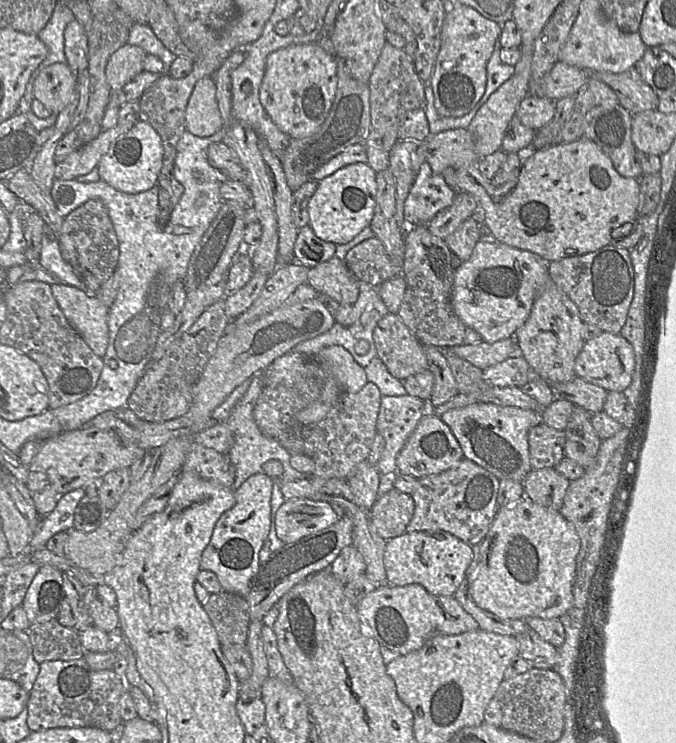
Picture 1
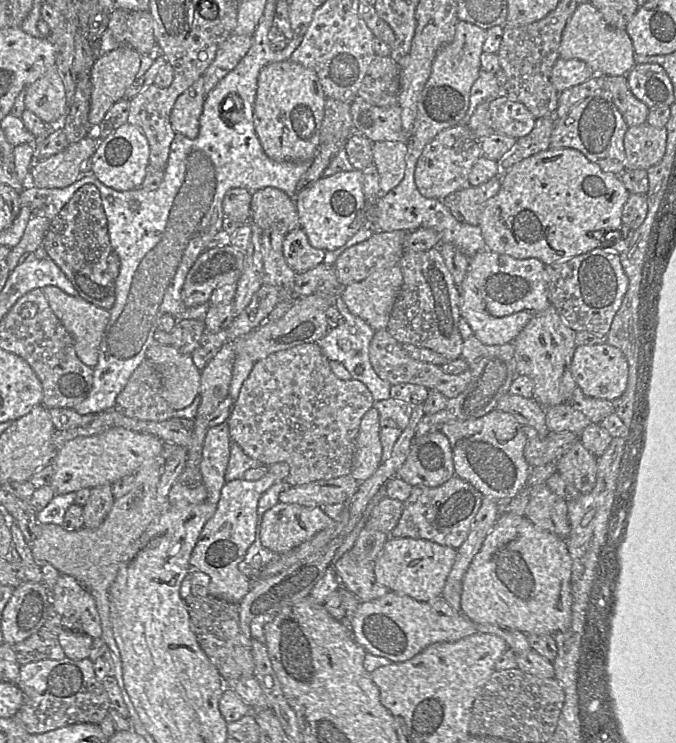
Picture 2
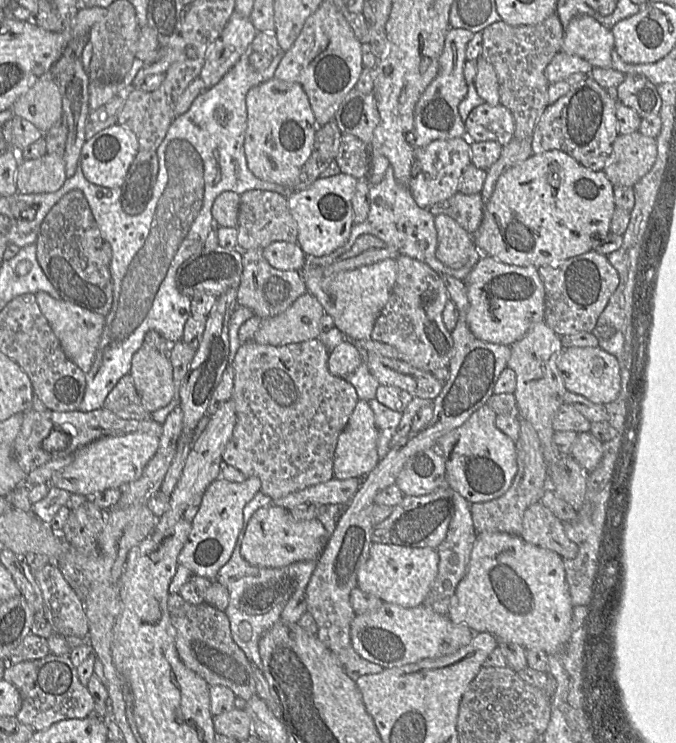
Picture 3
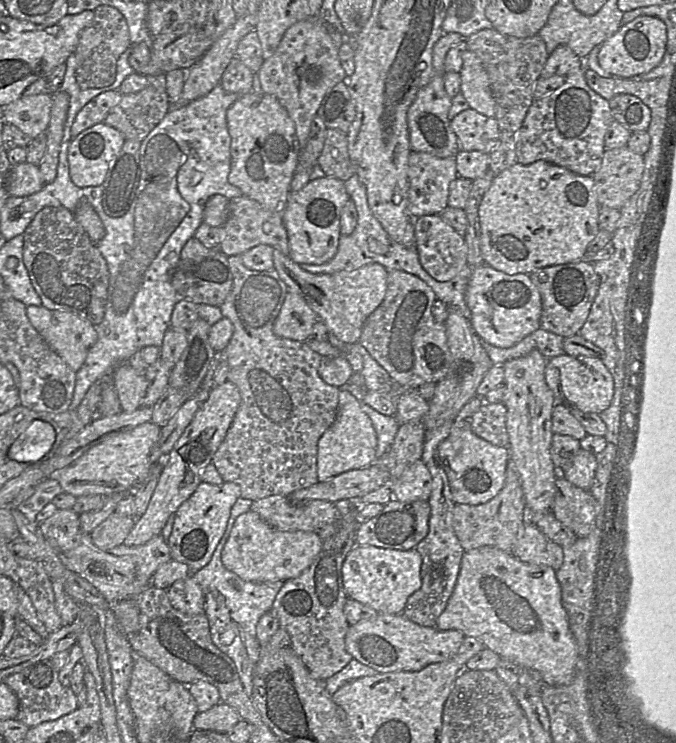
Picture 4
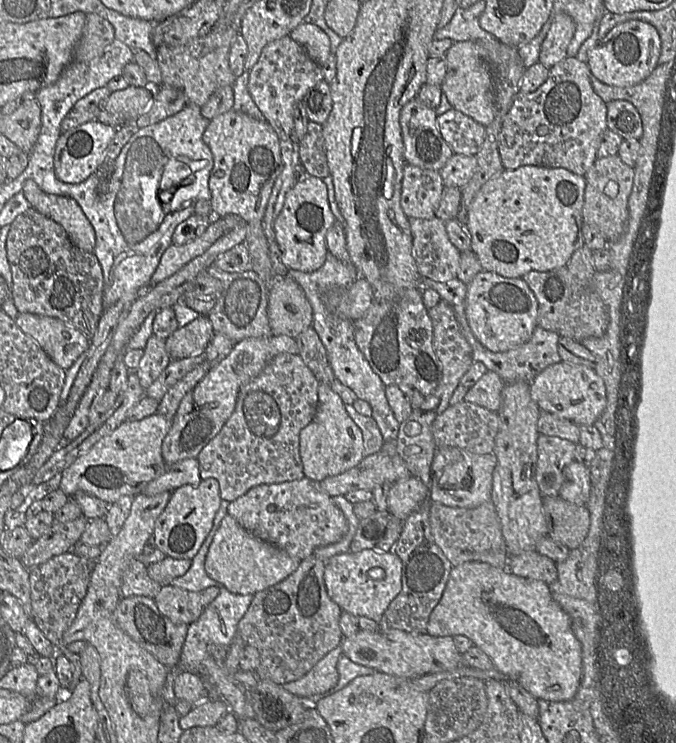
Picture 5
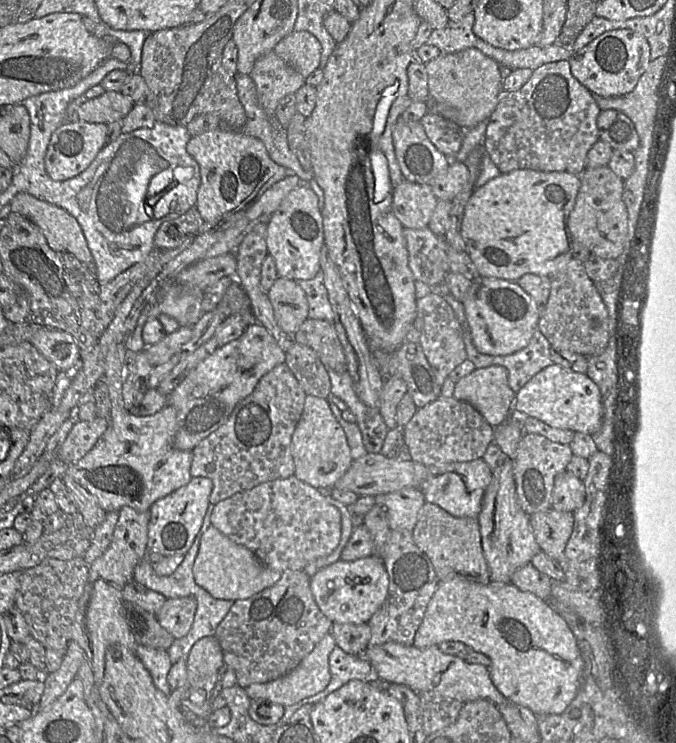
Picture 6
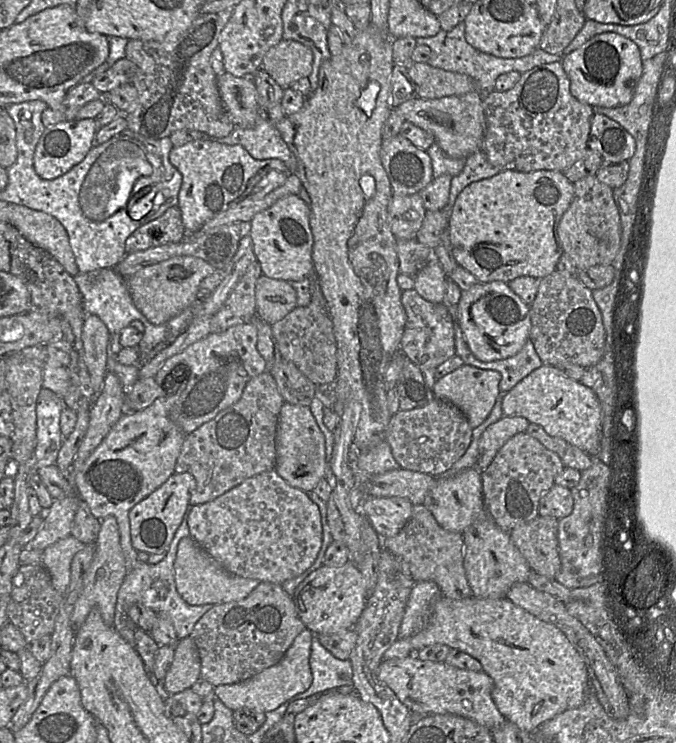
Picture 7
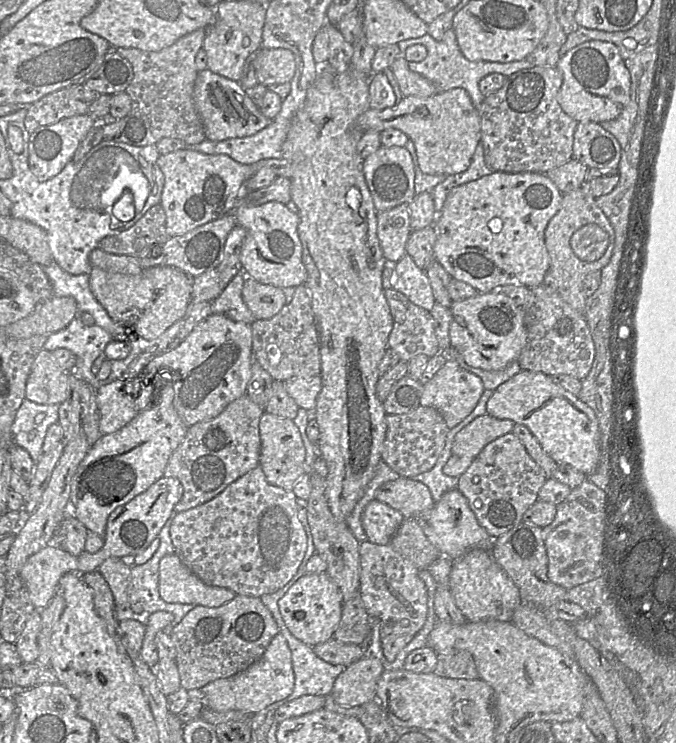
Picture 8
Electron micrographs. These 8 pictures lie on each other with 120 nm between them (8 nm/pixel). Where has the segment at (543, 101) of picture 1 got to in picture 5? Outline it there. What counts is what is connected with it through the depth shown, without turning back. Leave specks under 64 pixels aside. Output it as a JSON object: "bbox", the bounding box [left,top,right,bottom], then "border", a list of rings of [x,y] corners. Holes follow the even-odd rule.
{"bbox":[437,109,486,155],"border":[[[455,109],[438,115],[437,124],[453,154],[476,155],[484,142],[486,127]]]}

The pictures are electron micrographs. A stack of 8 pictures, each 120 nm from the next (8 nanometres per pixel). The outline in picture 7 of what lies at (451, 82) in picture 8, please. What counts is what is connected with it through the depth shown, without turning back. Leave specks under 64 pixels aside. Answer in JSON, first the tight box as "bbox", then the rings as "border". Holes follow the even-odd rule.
{"bbox":[417,22,563,96],"border":[[[460,22],[448,31],[440,30],[432,37],[417,37],[417,44],[424,44],[431,48],[431,57],[427,61],[430,66],[443,69],[445,71],[465,74],[476,83],[476,91],[481,96],[486,96],[495,91],[495,81],[501,74],[518,71],[521,74],[534,67],[549,64],[551,62],[561,62],[563,54],[551,54],[540,48],[532,53],[520,58],[501,58],[491,54],[481,52],[472,47],[465,39],[465,23]]]}

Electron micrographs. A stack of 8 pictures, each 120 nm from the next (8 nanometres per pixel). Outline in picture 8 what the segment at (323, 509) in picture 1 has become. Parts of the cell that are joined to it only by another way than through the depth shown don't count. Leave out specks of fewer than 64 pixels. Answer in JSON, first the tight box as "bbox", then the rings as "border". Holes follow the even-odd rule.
{"bbox":[158,552,234,607],"border":[[[173,552],[159,564],[158,591],[168,603],[219,607],[234,599],[232,590],[205,584]]]}

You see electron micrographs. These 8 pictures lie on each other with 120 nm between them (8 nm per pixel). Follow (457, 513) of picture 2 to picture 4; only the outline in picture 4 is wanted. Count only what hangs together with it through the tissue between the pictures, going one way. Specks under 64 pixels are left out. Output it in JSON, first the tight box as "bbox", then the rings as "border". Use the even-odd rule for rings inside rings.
{"bbox":[356,499,429,550],"border":[[[392,499],[383,505],[382,511],[377,516],[361,522],[356,533],[356,545],[392,550],[413,550],[426,537],[429,530],[429,518],[428,501],[404,503]]]}

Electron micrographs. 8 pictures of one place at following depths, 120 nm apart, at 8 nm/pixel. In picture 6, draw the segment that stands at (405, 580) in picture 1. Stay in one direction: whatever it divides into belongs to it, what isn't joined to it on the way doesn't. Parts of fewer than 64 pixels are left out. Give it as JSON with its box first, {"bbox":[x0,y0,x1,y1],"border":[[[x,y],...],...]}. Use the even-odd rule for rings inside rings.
{"bbox":[310,556,389,624],"border":[[[380,556],[354,561],[338,560],[320,569],[310,580],[310,589],[320,611],[333,624],[367,623],[387,598],[389,577]]]}

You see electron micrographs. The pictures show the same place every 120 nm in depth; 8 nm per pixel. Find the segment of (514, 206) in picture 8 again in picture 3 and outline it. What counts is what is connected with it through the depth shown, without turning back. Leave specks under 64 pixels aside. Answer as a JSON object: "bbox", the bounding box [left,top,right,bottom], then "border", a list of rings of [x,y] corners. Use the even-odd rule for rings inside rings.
{"bbox":[474,150,615,268],"border":[[[549,150],[530,156],[499,176],[483,209],[481,223],[474,234],[474,243],[482,255],[509,265],[538,268],[559,264],[600,245],[610,234],[615,208],[614,186],[603,171],[590,170],[563,151]]]}

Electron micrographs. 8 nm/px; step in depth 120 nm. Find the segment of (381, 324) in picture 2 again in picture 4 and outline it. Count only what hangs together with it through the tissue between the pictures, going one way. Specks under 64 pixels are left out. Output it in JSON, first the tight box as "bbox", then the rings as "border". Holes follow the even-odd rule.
{"bbox":[273,249,388,343],"border":[[[274,249],[273,261],[274,270],[289,290],[300,294],[306,300],[317,314],[318,320],[324,322],[331,333],[344,343],[359,342],[365,321],[382,303],[386,294],[388,270],[383,265],[372,263],[351,271],[342,270],[332,274],[314,274],[304,270],[289,255],[285,256],[276,249]]]}

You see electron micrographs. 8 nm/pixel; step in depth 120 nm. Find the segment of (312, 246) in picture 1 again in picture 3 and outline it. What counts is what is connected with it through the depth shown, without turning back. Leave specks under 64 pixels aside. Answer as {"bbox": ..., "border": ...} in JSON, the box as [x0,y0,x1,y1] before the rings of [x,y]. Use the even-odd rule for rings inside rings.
{"bbox":[263,241,308,271],"border":[[[275,241],[263,248],[263,256],[272,267],[284,271],[300,271],[308,258],[297,242],[285,241]]]}

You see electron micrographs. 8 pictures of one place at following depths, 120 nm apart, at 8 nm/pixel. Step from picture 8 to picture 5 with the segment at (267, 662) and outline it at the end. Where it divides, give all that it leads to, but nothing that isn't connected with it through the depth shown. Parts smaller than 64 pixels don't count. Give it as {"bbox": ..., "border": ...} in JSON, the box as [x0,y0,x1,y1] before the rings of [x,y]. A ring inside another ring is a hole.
{"bbox":[283,644,344,698],"border":[[[342,644],[327,653],[315,666],[298,680],[283,684],[290,693],[310,698],[333,688],[339,679],[337,663],[344,654]]]}

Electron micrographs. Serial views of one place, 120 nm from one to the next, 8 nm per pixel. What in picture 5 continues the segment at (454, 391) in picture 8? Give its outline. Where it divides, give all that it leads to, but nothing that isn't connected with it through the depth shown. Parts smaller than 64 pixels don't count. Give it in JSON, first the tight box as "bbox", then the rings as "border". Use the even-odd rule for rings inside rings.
{"bbox":[464,370,505,412],"border":[[[488,370],[475,385],[467,390],[464,401],[497,412],[500,408],[501,393],[505,384],[496,372]]]}

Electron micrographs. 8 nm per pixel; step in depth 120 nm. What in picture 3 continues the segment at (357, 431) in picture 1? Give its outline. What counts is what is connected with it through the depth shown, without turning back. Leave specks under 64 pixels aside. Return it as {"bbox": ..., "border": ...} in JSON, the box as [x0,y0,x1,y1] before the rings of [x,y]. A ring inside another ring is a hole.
{"bbox":[222,339,359,501],"border":[[[312,339],[284,346],[258,344],[249,340],[240,346],[235,356],[232,397],[236,423],[222,461],[241,471],[247,478],[259,477],[260,492],[273,501],[334,478],[333,461],[338,437],[346,427],[359,397],[347,379],[329,372],[329,355],[320,340]]]}

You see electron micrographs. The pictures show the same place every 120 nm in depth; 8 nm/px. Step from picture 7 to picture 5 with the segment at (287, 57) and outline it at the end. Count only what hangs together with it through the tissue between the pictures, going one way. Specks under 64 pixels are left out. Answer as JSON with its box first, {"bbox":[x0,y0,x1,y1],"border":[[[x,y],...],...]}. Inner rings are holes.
{"bbox":[289,22,331,67],"border":[[[302,22],[289,35],[303,47],[316,64],[320,67],[325,64],[331,54],[331,42],[329,36],[321,28]]]}

